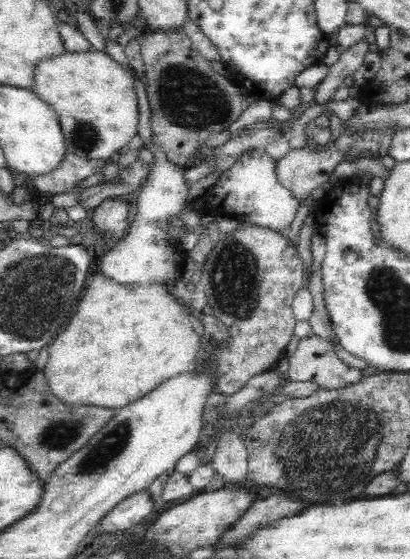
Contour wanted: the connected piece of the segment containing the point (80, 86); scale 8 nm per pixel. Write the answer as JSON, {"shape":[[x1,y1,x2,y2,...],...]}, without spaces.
{"shape":[[102,50,65,52,54,58,46,58,36,65,34,91,51,109,55,110,62,127,66,148,80,158,110,158,117,152,125,152,131,138,138,133,139,108,137,94,129,73]]}

